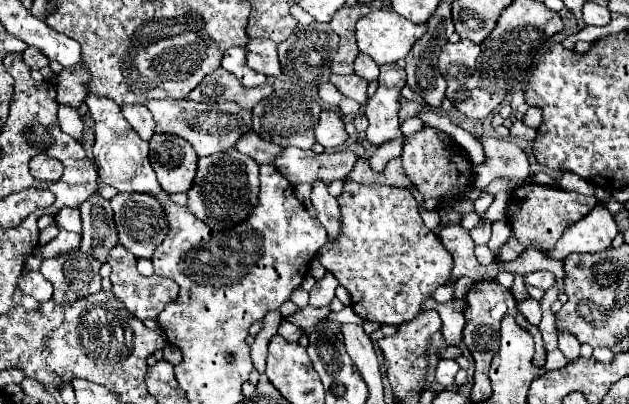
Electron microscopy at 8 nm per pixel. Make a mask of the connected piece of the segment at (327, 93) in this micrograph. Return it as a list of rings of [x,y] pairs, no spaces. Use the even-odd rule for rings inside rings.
[[[324,83],[324,85],[320,87],[320,99],[322,99],[324,103],[328,103],[328,105],[336,107],[336,105],[342,101],[342,93],[338,93],[338,91],[334,89],[334,85]]]

